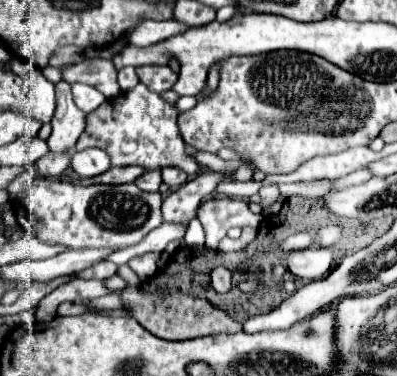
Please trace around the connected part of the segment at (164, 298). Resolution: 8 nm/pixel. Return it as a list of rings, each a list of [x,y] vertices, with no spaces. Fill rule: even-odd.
[[[127,287],[119,295],[123,299],[123,309],[135,321],[139,321],[143,329],[147,329],[159,339],[183,341],[183,339],[197,339],[205,335],[217,335],[217,333],[239,333],[243,329],[241,323],[233,321],[225,311],[217,309],[207,299],[193,299],[183,293],[151,295],[151,293],[143,293],[139,287]]]

